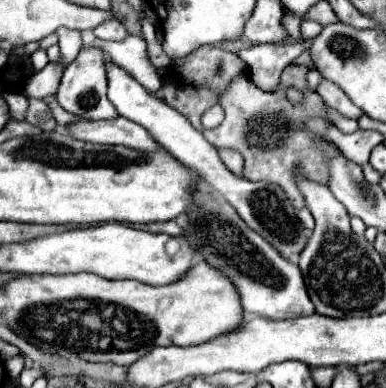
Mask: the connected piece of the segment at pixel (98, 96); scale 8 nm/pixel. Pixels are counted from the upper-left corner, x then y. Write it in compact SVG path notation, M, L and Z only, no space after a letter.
M83 48L79 56L65 68L57 90L59 104L85 120L107 120L115 118L115 106L107 98L107 78L105 78L105 54L99 48Z

